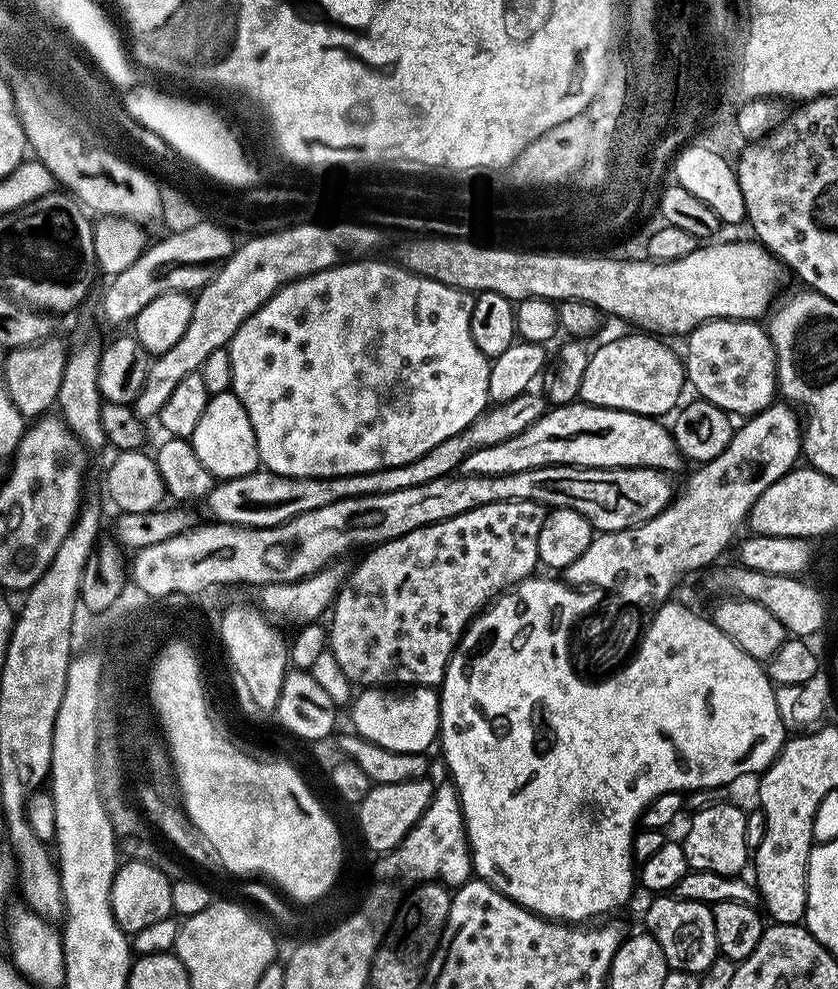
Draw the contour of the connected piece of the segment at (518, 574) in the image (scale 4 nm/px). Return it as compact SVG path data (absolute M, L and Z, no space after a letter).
M499 500L486 506L478 506L474 510L466 510L466 514L458 514L454 518L446 518L442 522L434 522L430 526L422 526L418 530L410 530L410 534L402 534L402 538L394 538L390 542L375 545L371 550L365 551L361 555L365 556L361 558L360 565L349 571L347 580L341 585L330 608L332 624L327 625L328 647L334 654L334 662L338 662L338 666L342 666L342 674L346 674L346 678L352 685L363 686L365 689L381 686L439 686L443 684L444 672L448 668L452 651L456 649L460 637L468 629L469 624L497 596L507 592L510 588L515 588L537 571L540 564L538 534L542 534L542 522L545 515L545 505L533 500Z

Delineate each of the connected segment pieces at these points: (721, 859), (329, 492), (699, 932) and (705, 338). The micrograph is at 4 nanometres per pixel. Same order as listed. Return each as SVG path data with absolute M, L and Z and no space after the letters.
M725 802L693 811L691 815L692 821L682 837L689 869L723 876L740 876L743 868L750 864L750 849L747 844L748 812L736 804Z
M529 390L523 396L499 406L489 407L466 430L454 434L454 438L446 438L434 450L422 454L409 464L383 468L362 474L342 474L341 476L284 476L268 469L260 468L248 475L217 483L206 499L211 516L217 523L246 525L248 528L265 528L280 525L289 517L306 514L310 510L318 510L321 506L330 506L330 502L342 502L342 498L358 498L370 494L390 494L390 490L406 490L406 486L422 486L422 482L430 482L434 478L442 478L455 473L460 463L471 452L486 446L494 446L506 438L514 438L514 434L522 434L526 426L530 426L546 411L546 400L543 395Z
M660 894L644 912L647 935L658 942L669 969L674 972L702 973L718 954L714 934L714 914L711 907L697 900L681 900L675 894Z
M707 320L706 323L699 324L693 332L687 333L686 340L688 353L683 353L682 356L686 380L691 387L692 384L696 387L695 395L699 399L709 400L711 404L736 418L757 416L777 399L776 351L772 339L759 323L750 320Z

